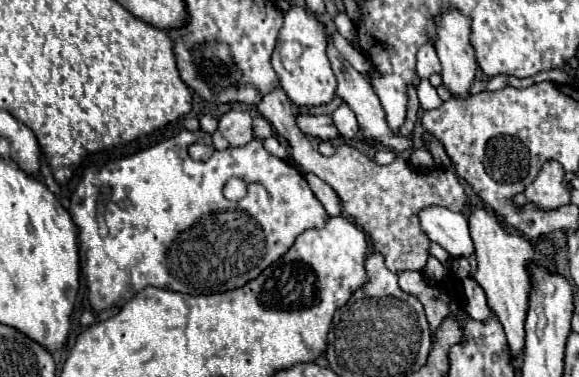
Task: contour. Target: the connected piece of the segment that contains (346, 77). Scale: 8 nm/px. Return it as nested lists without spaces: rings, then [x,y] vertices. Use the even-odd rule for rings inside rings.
[[[331,40],[327,42],[327,58],[329,58],[331,68],[333,68],[333,72],[335,72],[335,78],[337,78],[337,96],[355,112],[357,122],[359,122],[359,128],[363,130],[363,136],[365,136],[367,140],[373,140],[373,142],[377,142],[377,144],[383,144],[383,146],[391,148],[393,152],[411,150],[411,148],[413,148],[413,140],[407,138],[407,136],[399,136],[399,134],[395,134],[395,132],[389,128],[387,120],[385,120],[385,110],[383,110],[377,94],[373,92],[369,80],[367,80],[363,74],[359,74],[359,72],[337,52],[337,48],[333,46]]]

